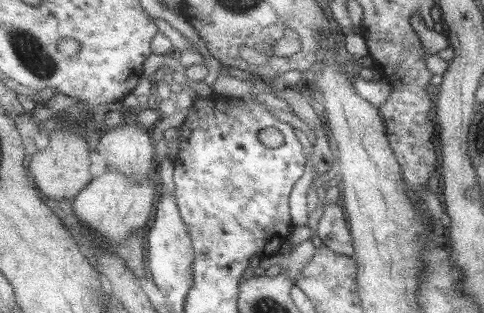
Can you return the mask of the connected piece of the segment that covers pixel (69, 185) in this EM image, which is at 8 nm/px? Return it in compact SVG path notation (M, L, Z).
M54 130L49 136L48 148L39 150L28 165L33 174L36 186L43 192L46 198L52 200L74 201L81 192L94 180L92 176L92 160L90 160L90 148L83 137L83 132L72 130Z

